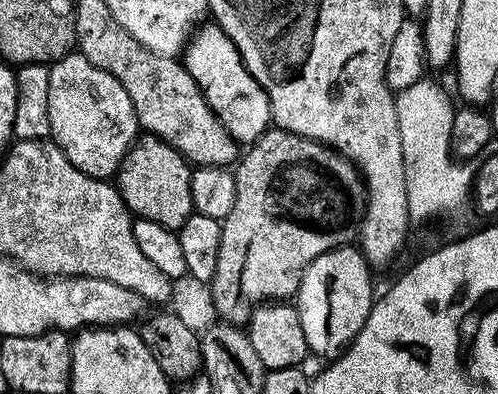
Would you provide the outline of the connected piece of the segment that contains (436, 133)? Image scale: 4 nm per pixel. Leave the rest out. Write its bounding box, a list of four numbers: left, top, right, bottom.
[395,78,479,226]

